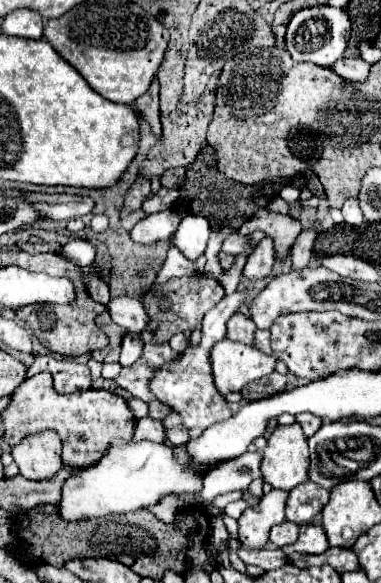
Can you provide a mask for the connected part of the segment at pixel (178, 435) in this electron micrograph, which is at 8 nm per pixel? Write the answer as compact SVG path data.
M177 426L177 428L171 428L167 430L167 436L171 440L171 444L185 444L189 440L189 432L185 430L185 426Z

